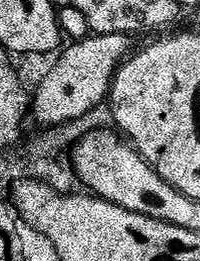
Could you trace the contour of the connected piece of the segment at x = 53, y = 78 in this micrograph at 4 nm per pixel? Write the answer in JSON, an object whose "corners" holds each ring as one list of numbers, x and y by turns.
{"corners":[[122,34,90,35,85,40,69,43,55,57,52,69,40,80,36,96,31,97,30,112,41,120,41,125,53,126,80,119,109,99,112,80,120,65,133,51,133,37]]}

